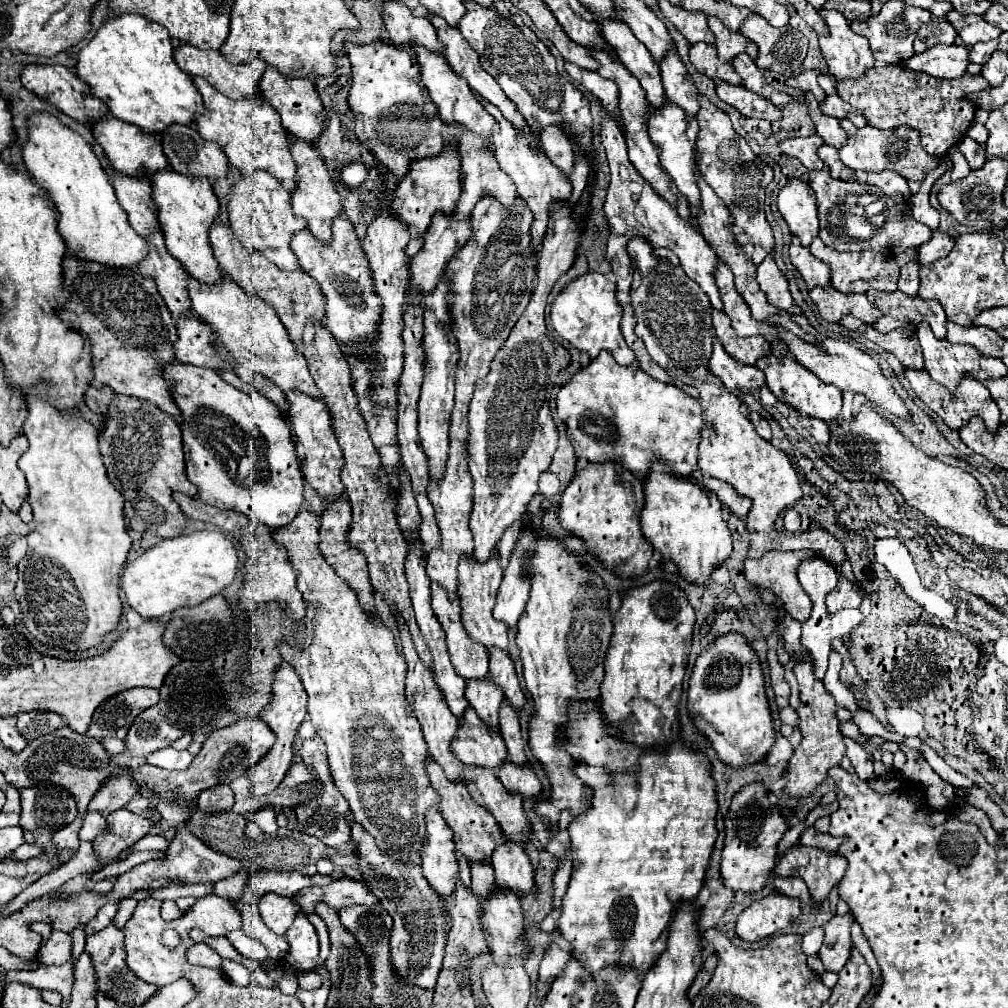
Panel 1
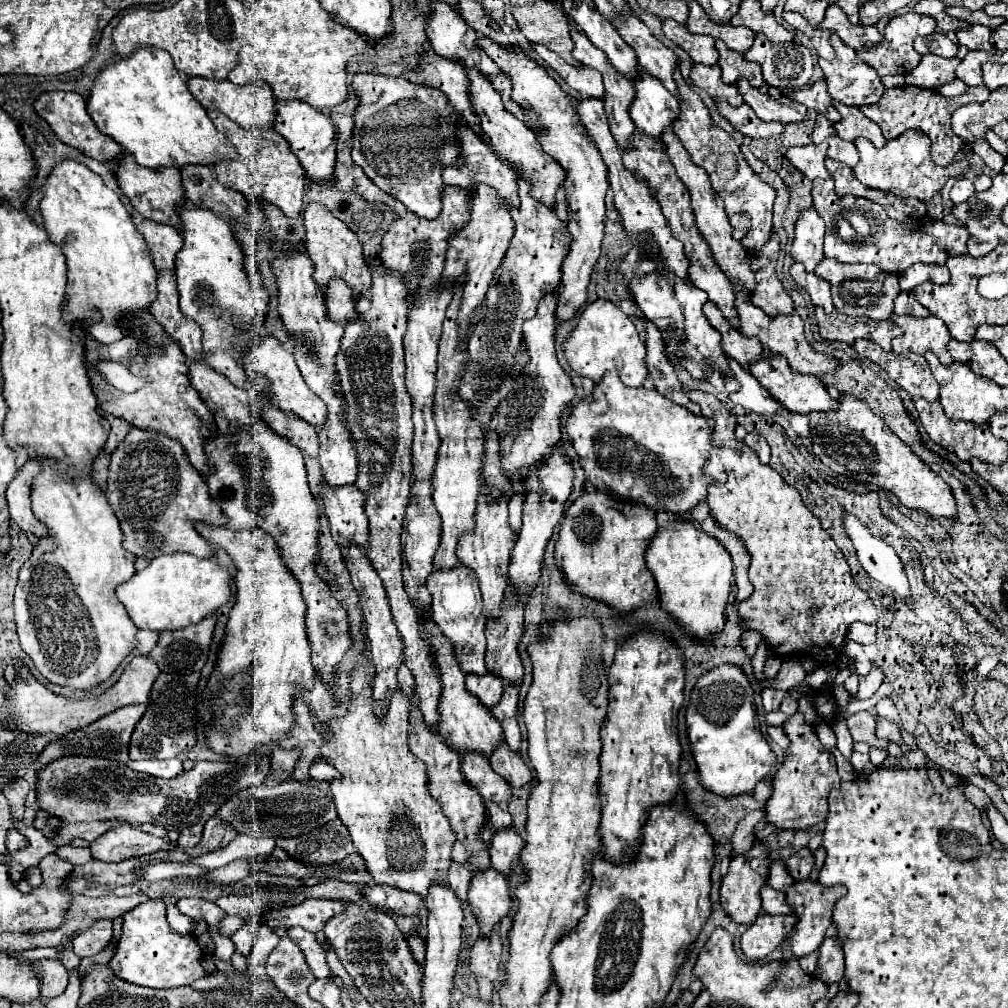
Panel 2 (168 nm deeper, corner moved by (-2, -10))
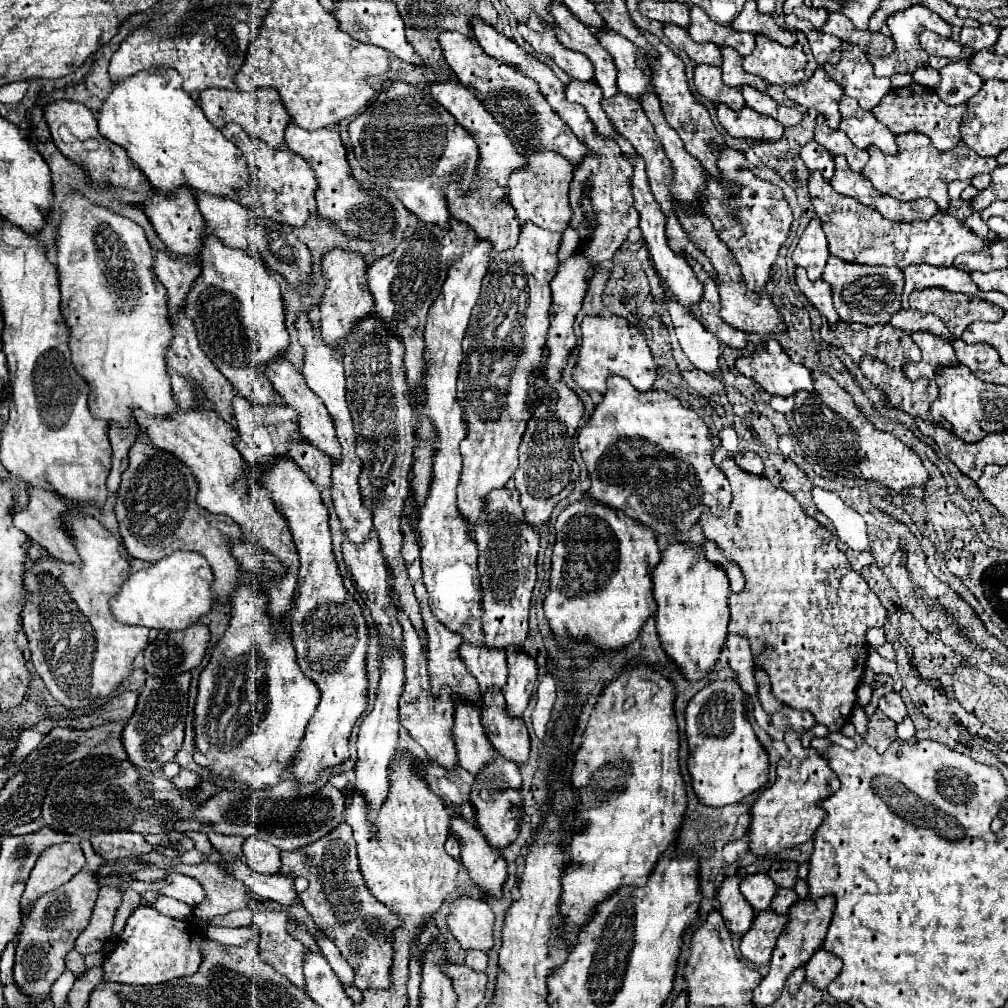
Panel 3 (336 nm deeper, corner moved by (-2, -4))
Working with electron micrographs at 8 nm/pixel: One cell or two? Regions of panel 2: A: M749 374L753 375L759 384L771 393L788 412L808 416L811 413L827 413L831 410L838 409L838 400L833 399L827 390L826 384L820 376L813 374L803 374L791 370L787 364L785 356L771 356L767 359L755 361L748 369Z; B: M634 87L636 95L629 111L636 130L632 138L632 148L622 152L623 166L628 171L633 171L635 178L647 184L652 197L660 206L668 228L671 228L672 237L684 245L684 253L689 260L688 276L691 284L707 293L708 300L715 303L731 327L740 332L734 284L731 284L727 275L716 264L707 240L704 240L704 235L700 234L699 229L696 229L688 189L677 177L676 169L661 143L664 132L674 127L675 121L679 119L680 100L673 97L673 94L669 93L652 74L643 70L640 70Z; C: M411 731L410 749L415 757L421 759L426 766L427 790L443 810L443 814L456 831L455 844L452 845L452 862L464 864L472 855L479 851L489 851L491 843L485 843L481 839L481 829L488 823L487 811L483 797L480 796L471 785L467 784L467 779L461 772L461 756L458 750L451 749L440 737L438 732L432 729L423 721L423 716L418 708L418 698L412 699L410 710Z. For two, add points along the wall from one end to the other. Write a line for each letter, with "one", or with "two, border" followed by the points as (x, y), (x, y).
A: one
B: two, border (636, 129), (639, 128), (647, 136), (653, 137), (660, 142)
C: one

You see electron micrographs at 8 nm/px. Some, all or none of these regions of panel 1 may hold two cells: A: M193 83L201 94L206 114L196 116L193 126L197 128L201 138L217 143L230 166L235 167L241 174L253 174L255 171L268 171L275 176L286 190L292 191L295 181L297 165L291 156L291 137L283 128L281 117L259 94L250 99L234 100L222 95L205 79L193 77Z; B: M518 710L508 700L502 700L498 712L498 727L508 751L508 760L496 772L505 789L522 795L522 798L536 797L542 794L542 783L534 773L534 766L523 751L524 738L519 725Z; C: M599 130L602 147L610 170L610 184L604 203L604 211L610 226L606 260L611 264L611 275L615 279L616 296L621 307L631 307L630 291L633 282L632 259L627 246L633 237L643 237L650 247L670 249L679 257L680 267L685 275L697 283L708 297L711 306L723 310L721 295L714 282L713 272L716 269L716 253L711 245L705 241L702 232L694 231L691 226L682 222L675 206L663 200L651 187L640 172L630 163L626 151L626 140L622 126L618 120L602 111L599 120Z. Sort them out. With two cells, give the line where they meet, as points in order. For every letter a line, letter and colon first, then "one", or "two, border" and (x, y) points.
A: one
B: two, border (508, 760), (510, 759), (521, 767), (533, 770)
C: one

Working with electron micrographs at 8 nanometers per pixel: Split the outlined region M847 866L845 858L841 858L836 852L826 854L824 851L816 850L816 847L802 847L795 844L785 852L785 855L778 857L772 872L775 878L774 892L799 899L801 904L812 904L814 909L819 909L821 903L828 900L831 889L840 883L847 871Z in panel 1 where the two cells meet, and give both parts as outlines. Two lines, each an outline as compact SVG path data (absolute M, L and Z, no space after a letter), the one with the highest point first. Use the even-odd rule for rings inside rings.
M795 844L785 855L778 857L773 876L801 878L809 889L814 909L828 900L831 889L840 883L847 871L848 863L836 852L826 854L816 847Z
M774 876L773 886L774 892L779 895L786 895L790 898L799 899L801 904L812 904L810 899L809 889L807 888L805 881L801 878L781 878Z

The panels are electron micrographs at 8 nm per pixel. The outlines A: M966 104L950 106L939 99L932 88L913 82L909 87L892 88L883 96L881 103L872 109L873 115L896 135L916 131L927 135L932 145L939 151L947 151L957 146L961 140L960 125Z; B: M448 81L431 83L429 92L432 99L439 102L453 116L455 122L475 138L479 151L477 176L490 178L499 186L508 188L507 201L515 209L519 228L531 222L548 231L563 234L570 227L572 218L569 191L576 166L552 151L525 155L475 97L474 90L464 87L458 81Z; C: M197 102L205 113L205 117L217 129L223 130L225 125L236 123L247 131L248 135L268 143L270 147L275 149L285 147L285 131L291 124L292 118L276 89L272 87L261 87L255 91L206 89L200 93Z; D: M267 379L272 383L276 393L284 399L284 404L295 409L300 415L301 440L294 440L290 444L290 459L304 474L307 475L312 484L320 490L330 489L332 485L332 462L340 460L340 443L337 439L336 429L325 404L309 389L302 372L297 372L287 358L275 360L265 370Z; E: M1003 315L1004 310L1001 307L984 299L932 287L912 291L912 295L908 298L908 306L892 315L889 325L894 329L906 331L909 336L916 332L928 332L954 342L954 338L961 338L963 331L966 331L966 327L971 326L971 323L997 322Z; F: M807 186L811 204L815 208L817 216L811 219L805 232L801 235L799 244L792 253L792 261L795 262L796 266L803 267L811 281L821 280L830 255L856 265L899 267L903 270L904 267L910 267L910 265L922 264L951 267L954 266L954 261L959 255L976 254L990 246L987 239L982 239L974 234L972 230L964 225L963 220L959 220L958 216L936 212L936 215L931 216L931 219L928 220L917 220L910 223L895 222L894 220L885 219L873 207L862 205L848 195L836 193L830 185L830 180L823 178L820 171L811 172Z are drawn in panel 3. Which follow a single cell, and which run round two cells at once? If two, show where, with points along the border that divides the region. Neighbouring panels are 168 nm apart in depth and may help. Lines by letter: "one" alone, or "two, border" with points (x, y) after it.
A: one
B: two, border (527, 155), (527, 164), (523, 168), (514, 170), (509, 175), (507, 187)
C: one
D: two, border (302, 439), (304, 438), (333, 460)
E: two, border (907, 307), (934, 314), (953, 338)
F: two, border (817, 216), (824, 235), (830, 254)

